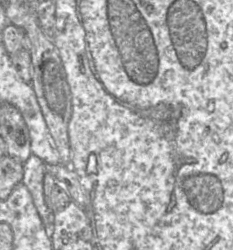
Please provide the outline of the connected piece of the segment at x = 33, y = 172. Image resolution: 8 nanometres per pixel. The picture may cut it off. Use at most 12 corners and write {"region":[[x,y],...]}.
{"region":[[34,154],[23,164],[22,182],[44,226],[52,233],[54,212],[43,192],[49,166]]}

